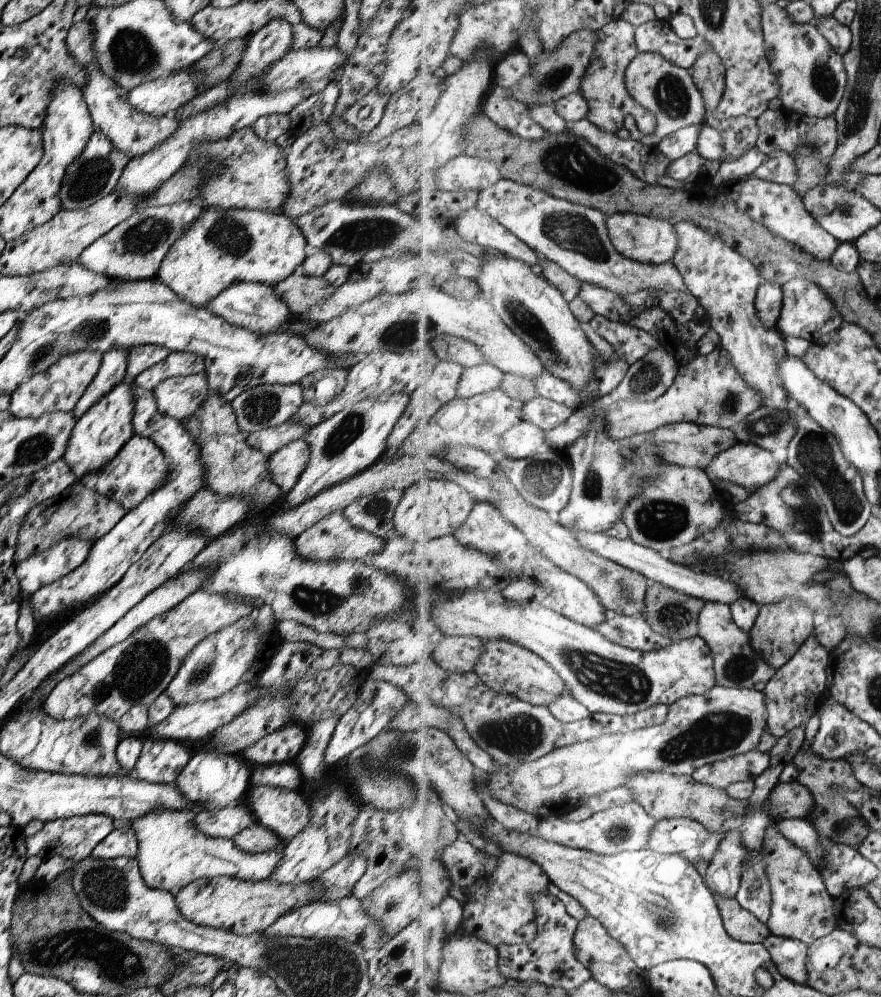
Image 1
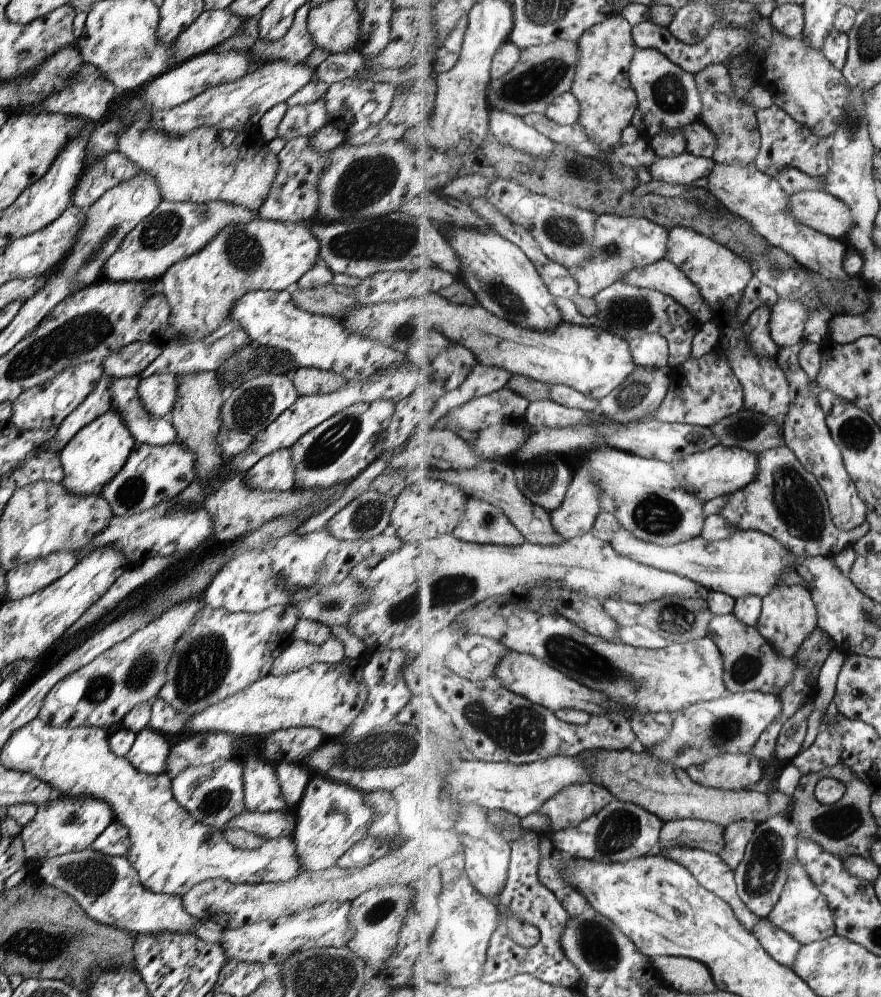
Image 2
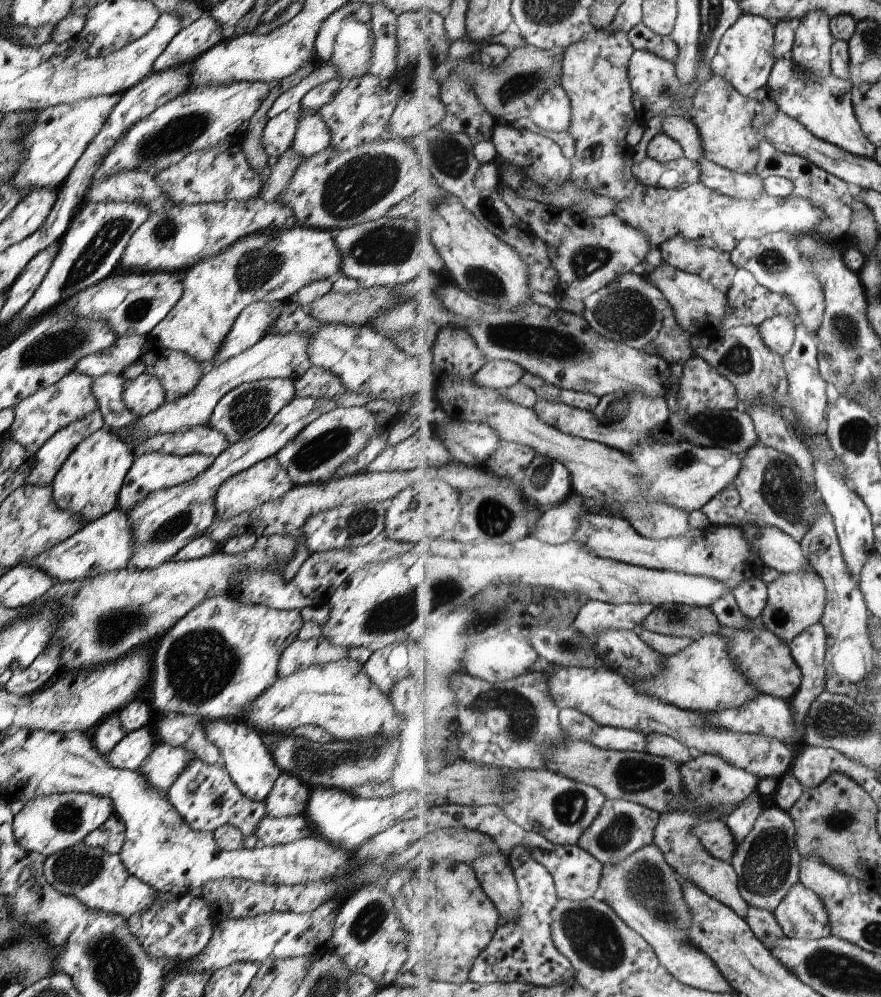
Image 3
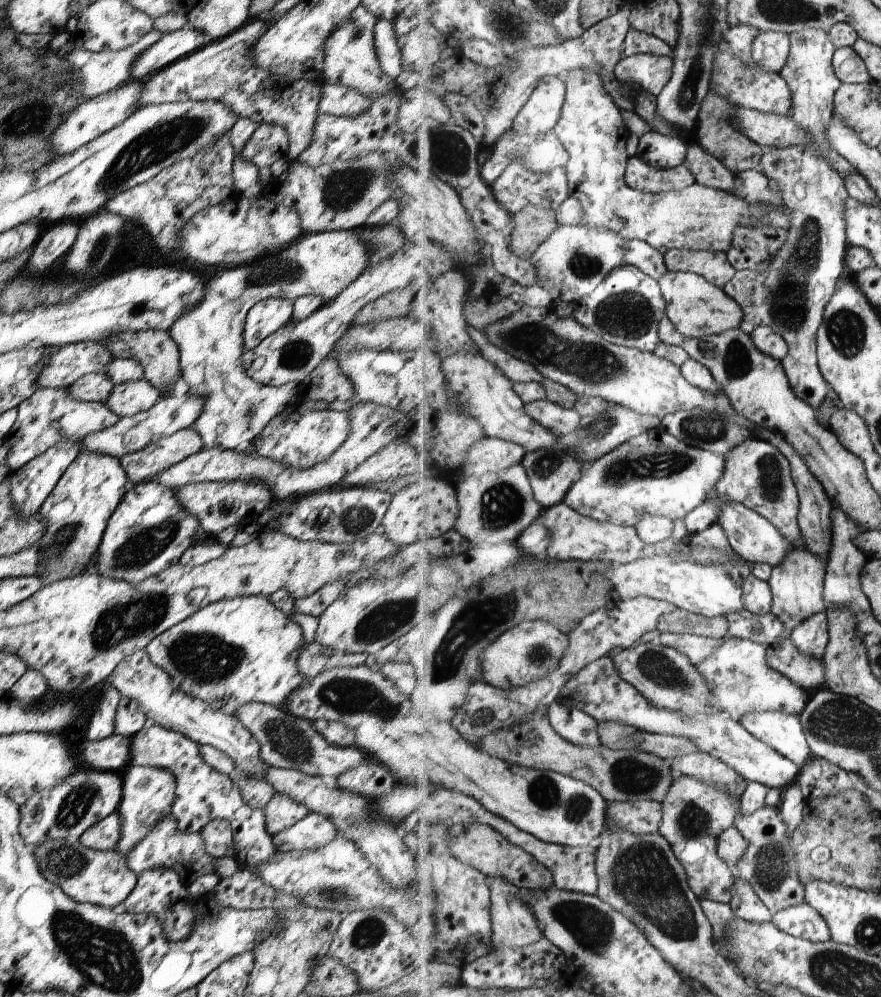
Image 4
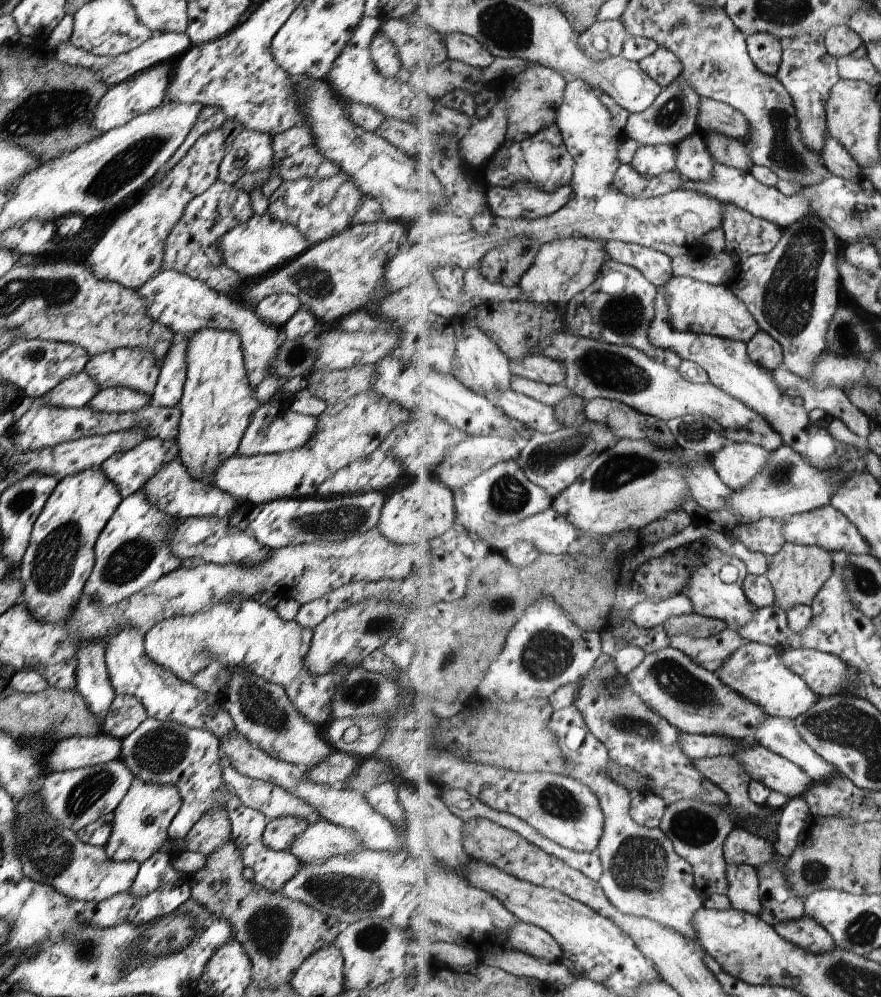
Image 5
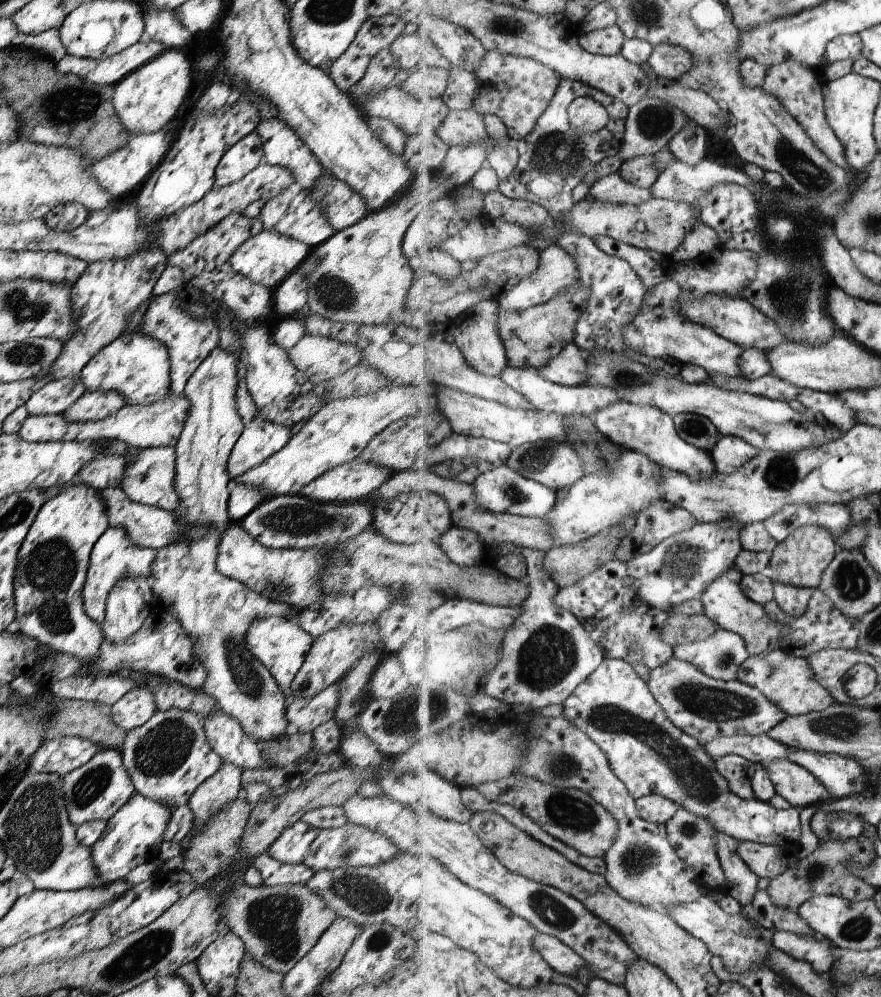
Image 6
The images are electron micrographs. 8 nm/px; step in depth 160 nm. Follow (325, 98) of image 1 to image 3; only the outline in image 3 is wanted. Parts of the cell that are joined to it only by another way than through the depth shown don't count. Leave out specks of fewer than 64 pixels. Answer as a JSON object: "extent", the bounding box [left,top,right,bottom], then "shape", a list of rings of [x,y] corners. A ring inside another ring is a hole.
{"extent":[260,104,301,158],"shape":[[[296,104],[266,121],[260,140],[267,156],[278,158],[290,147],[301,111],[301,107]]]}

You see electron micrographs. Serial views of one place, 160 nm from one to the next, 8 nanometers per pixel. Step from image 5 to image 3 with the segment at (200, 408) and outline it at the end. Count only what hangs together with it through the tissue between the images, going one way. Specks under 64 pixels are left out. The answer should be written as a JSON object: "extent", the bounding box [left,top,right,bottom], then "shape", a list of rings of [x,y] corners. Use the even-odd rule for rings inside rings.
{"extent":[148,225,340,444],"shape":[[[297,225],[283,230],[253,233],[237,239],[211,258],[203,259],[180,273],[183,290],[175,306],[158,322],[148,338],[161,347],[181,351],[195,363],[207,369],[215,364],[214,354],[231,328],[237,315],[255,301],[281,301],[291,303],[293,295],[304,286],[317,280],[333,281],[340,272],[340,254],[334,243],[336,229],[319,230]],[[269,379],[243,383],[226,392],[213,407],[209,415],[207,426],[220,432],[229,444],[247,440],[260,430],[286,404],[293,400],[294,383],[290,379]]]}

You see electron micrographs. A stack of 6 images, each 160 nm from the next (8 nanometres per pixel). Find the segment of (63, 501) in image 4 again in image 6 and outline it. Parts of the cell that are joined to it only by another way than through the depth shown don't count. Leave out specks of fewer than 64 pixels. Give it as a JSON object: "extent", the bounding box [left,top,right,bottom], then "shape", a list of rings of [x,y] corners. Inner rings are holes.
{"extent":[13,482,108,677],"shape":[[[71,482],[60,488],[53,499],[42,504],[17,552],[17,568],[13,578],[14,620],[17,621],[14,628],[53,651],[79,660],[87,670],[85,677],[98,674],[93,666],[99,660],[99,648],[104,639],[100,625],[84,614],[81,599],[90,551],[97,538],[108,528],[106,511],[98,492],[78,482]]]}

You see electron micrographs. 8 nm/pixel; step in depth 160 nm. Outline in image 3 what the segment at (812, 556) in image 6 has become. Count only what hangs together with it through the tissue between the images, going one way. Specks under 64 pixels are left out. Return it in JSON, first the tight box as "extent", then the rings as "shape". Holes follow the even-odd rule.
{"extent":[761,571,827,644],"shape":[[[813,571],[781,573],[777,580],[768,584],[768,601],[761,616],[765,628],[791,644],[798,634],[822,620],[826,613],[827,587],[822,576]]]}

